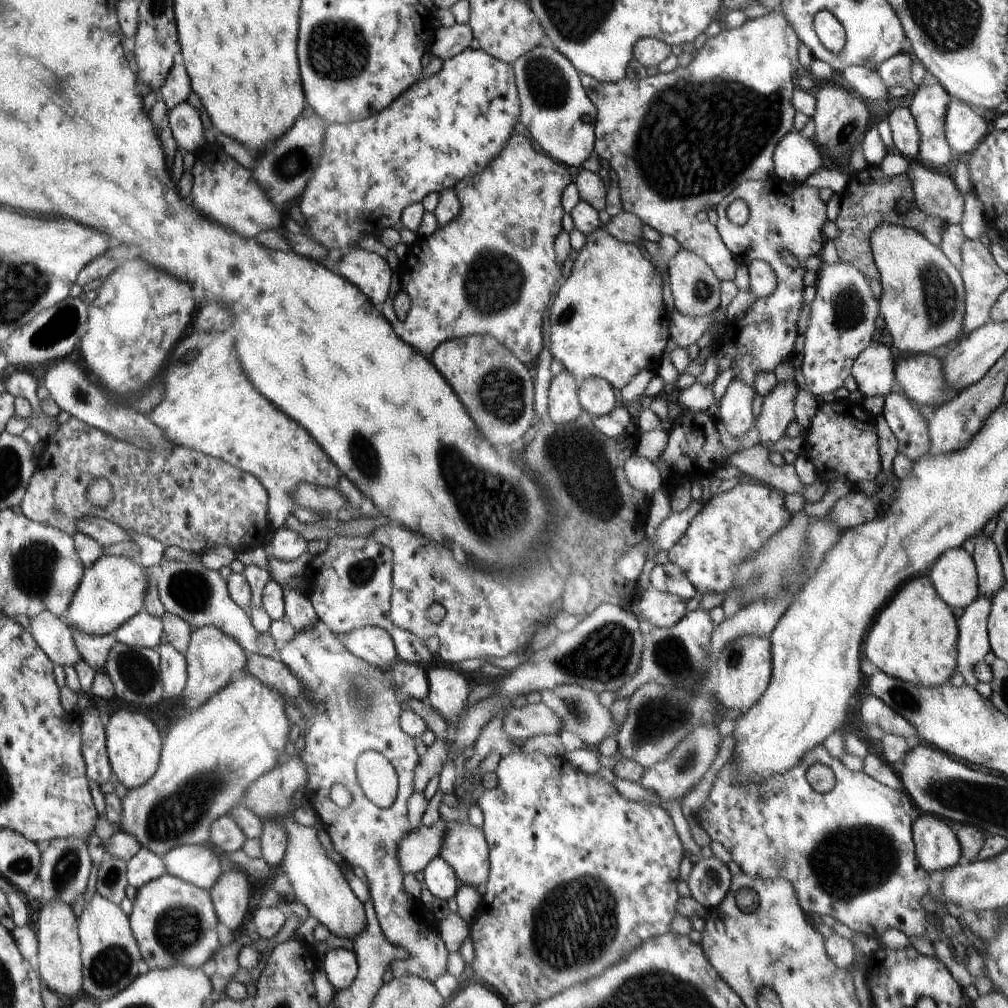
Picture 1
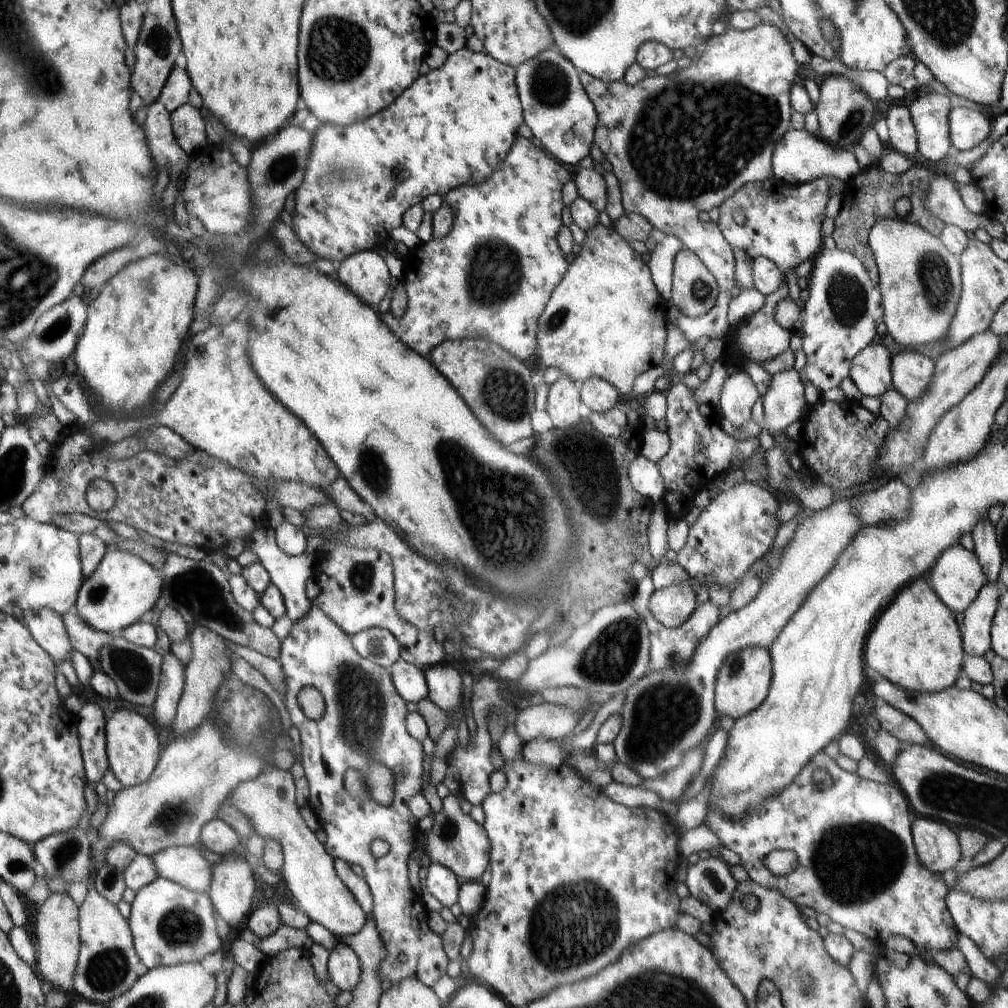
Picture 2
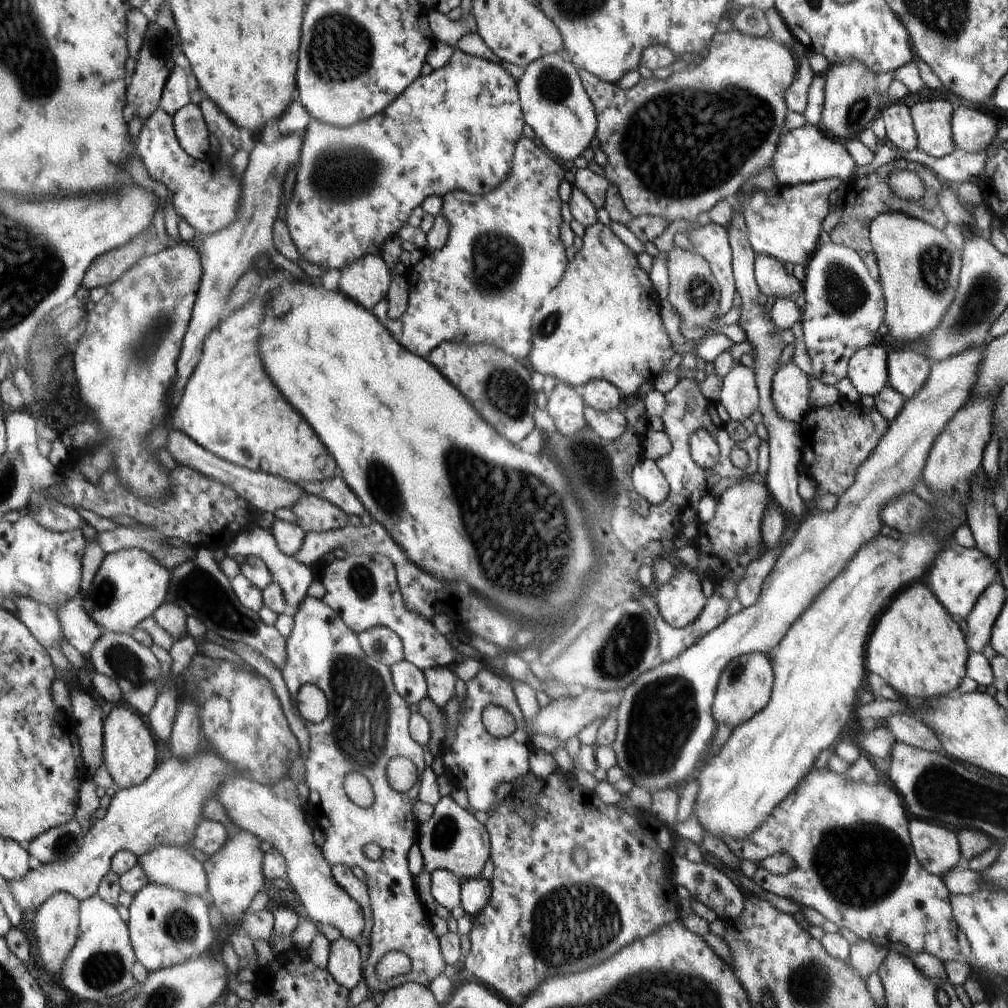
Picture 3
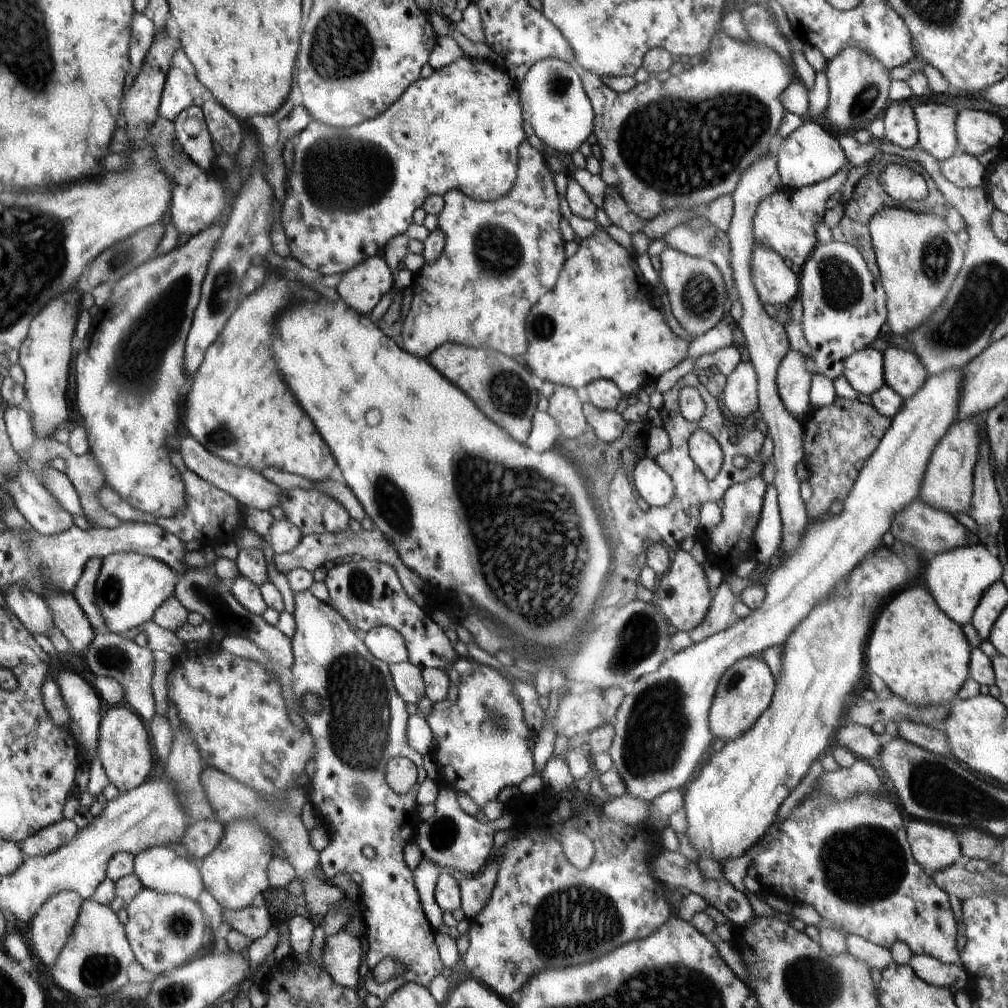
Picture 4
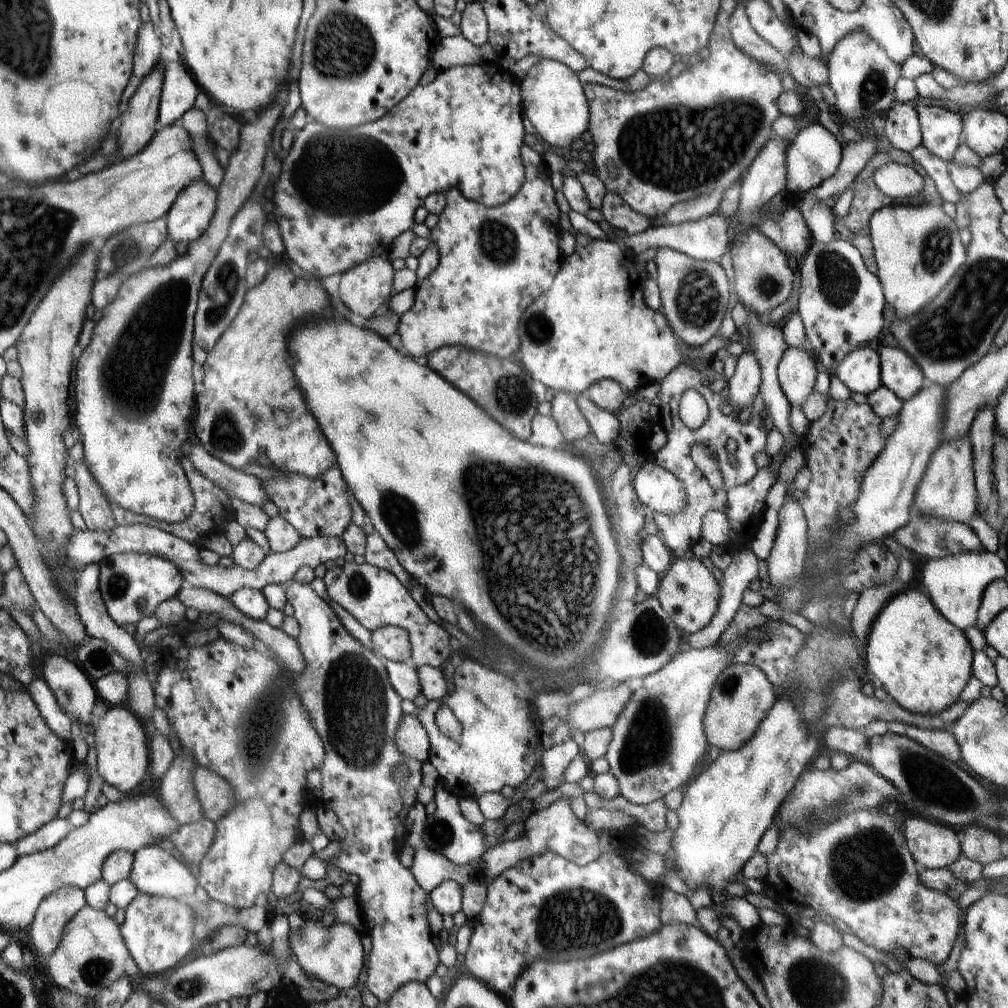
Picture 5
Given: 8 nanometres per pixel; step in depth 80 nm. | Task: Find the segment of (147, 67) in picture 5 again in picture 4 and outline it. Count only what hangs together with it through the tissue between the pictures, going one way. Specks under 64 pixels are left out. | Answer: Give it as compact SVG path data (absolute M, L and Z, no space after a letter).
M136 13L132 19L129 59L134 68L140 68L154 42L157 28L146 15Z

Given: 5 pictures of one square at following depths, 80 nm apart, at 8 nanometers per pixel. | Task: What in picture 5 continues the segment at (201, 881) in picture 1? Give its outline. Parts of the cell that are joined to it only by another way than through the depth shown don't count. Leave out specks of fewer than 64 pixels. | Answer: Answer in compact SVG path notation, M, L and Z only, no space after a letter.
M158 844L148 845L134 854L130 880L137 886L140 893L171 899L194 899L197 877L196 870L192 871L170 855Z

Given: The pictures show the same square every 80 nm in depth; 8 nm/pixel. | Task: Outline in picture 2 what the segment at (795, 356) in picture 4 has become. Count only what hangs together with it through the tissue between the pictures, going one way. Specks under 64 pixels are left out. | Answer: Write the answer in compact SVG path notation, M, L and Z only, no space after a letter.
M794 368L784 370L782 373L772 375L772 382L768 392L762 397L764 403L764 420L762 428L766 429L770 436L782 434L785 429L793 422L802 421L802 410L806 406L805 400L805 379L802 374L799 374Z

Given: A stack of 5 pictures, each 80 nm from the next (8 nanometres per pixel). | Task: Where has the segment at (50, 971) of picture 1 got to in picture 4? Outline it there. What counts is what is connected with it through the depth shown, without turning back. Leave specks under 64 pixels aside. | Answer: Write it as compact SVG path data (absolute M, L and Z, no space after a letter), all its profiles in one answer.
M65 890L51 896L36 911L30 934L36 954L47 967L51 968L65 946L82 901L77 892Z

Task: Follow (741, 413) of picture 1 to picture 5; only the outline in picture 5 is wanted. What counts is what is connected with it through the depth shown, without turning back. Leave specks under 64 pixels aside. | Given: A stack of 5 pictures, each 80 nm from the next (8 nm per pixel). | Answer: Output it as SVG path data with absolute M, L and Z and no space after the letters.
M744 351L737 357L735 373L726 384L727 409L741 410L754 402L762 384L760 365L754 353Z

